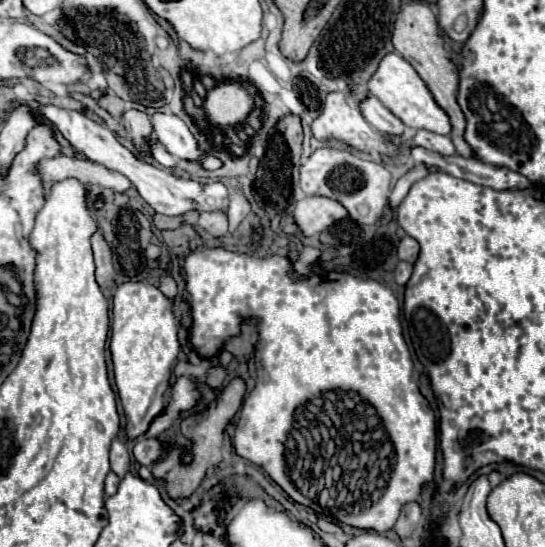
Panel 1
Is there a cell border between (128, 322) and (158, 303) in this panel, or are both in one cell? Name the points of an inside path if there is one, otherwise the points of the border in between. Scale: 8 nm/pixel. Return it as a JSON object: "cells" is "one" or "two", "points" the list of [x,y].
{"cells":"one","points":[[147,320]]}

